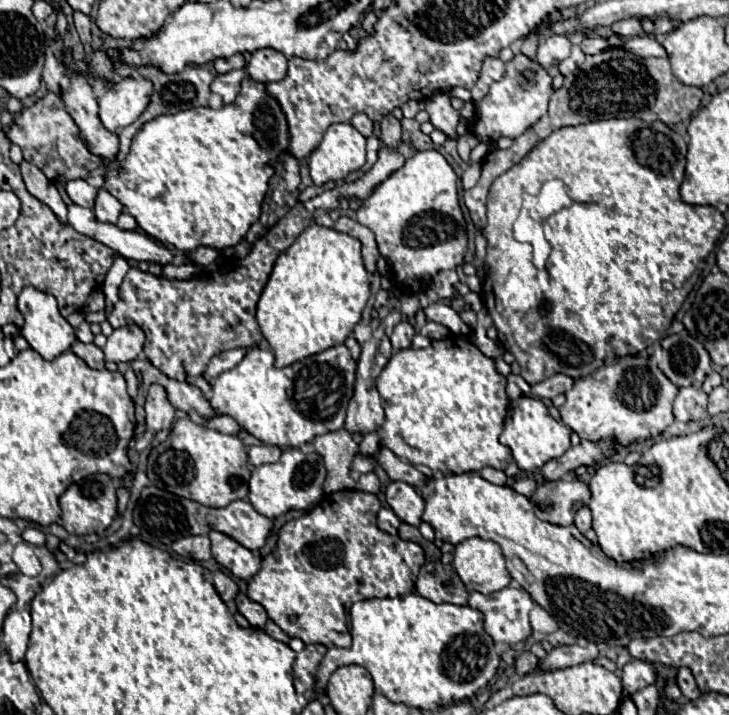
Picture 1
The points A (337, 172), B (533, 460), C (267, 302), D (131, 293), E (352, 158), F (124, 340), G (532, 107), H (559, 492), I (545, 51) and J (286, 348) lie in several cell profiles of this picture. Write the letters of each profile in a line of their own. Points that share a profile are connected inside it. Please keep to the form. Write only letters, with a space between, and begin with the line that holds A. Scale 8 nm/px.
A E
B
C J
D
F
G
H
I

